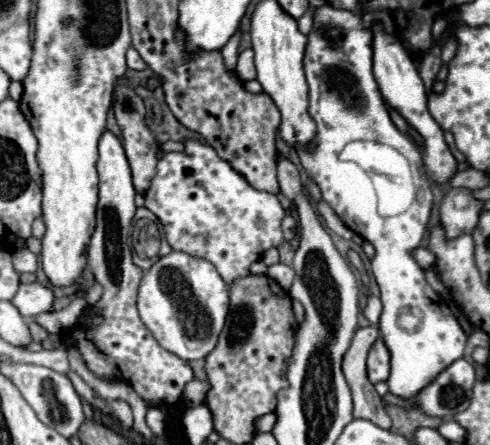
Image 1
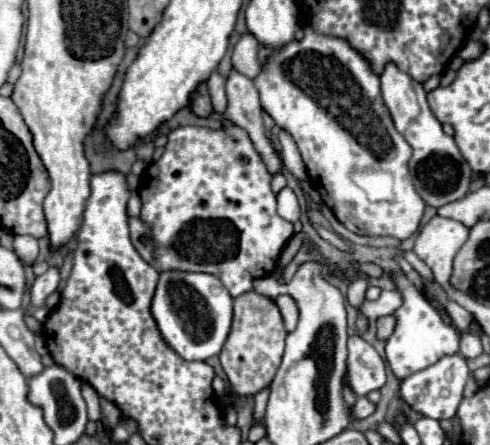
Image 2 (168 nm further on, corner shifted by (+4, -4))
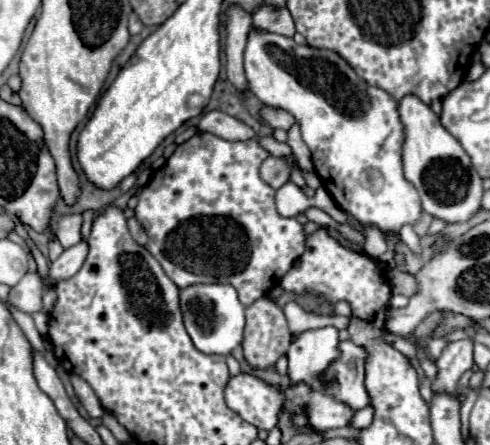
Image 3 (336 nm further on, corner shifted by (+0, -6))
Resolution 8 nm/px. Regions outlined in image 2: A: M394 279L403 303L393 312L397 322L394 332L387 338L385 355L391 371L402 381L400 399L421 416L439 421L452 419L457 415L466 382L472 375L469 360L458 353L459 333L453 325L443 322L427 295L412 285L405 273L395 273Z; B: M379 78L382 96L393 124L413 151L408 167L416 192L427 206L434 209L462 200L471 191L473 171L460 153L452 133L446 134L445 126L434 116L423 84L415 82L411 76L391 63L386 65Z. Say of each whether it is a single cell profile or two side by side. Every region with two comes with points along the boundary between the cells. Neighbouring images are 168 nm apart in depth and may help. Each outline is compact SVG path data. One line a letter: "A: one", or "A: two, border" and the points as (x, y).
A: two, border (457, 353), (440, 357), (424, 369), (419, 369), (408, 375), (403, 381)
B: one

